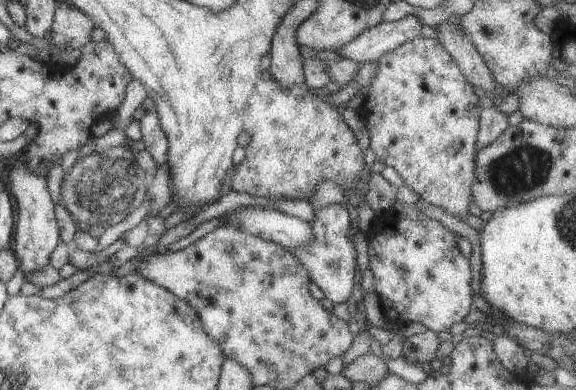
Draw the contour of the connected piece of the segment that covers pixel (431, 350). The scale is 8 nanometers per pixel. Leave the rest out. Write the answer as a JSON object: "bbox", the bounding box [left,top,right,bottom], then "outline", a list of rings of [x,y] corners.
{"bbox":[402,330,441,367],"outline":[[[427,330],[425,333],[412,335],[404,339],[402,358],[416,367],[430,363],[436,358],[441,340],[437,332]]]}

